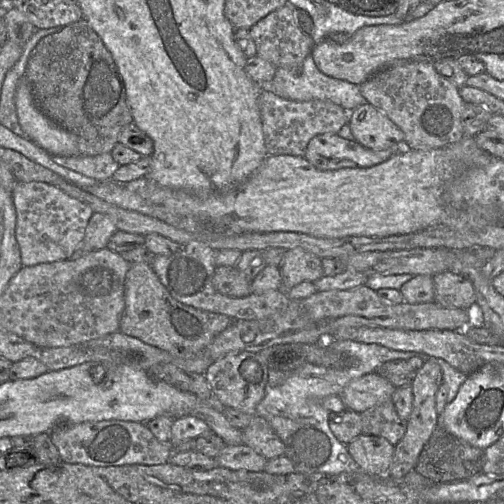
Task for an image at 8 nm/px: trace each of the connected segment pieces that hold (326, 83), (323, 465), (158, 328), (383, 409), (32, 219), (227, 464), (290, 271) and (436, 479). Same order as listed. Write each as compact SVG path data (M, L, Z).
M312 54L308 55L299 69L277 68L272 81L267 85L277 96L293 101L321 100L340 105L352 111L366 101L361 94L360 85L336 79L322 73L316 66Z
M333 341L333 347L346 355L346 366L341 369L304 364L293 371L269 369L265 393L255 410L255 415L264 418L285 445L285 456L293 463L295 472L302 474L337 475L355 470L354 461L347 445L340 442L329 427L329 414L323 407L323 400L330 395L339 395L352 380L376 372L384 362L419 356L424 361L434 361L442 370L443 382L448 389L446 403L451 403L467 375L456 370L446 361L412 351L397 351L379 344L355 341Z
M144 262L131 263L125 279L125 308L119 331L164 350L178 358L188 358L204 350L234 320L185 305L174 299L152 269Z
M392 399L375 405L360 415L362 434L383 437L394 446L405 434L407 421L398 416Z
M16 182L12 195L16 210L15 235L22 266L68 260L83 240L93 210L43 182Z
M226 445L215 457L218 467L252 472L264 471L267 459L244 445Z
M302 249L285 250L280 265L282 288L290 289L301 282L316 282L324 275L322 259Z
M438 416L438 424L423 447L413 470L428 478L432 483L442 483L458 481L478 474L482 472L483 464L484 450L449 433L440 423Z

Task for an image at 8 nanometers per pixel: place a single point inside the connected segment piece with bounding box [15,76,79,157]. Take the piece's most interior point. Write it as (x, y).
(37, 127)

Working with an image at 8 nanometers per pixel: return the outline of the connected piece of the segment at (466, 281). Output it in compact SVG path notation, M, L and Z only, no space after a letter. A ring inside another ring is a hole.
M445 271L433 276L434 301L443 307L469 310L477 305L473 282L465 275Z

